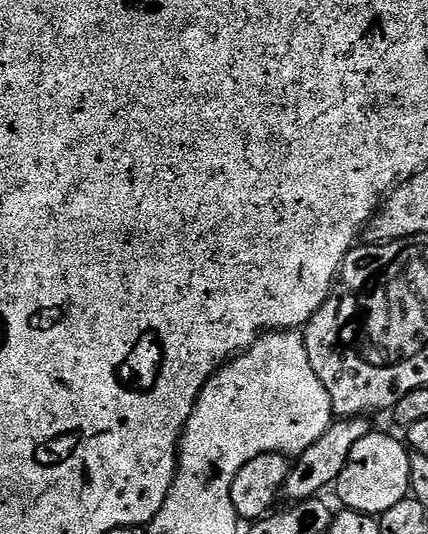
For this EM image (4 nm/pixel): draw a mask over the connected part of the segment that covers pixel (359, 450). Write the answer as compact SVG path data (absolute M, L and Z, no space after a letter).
M377 429L370 430L363 441L355 441L355 449L351 449L347 465L343 465L343 473L339 473L335 484L337 499L342 508L379 517L391 509L391 505L399 505L399 501L410 494L411 455L406 444L402 440L401 443L393 435L380 435Z

